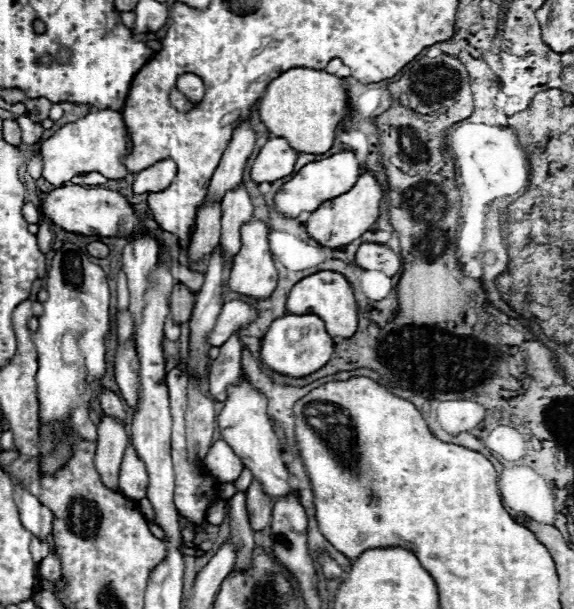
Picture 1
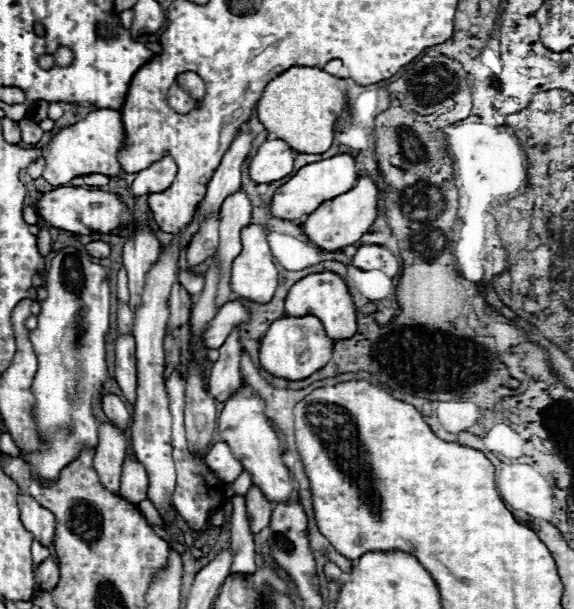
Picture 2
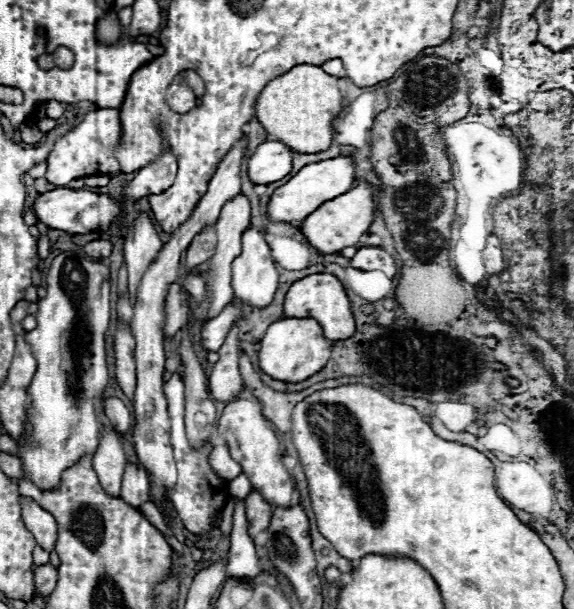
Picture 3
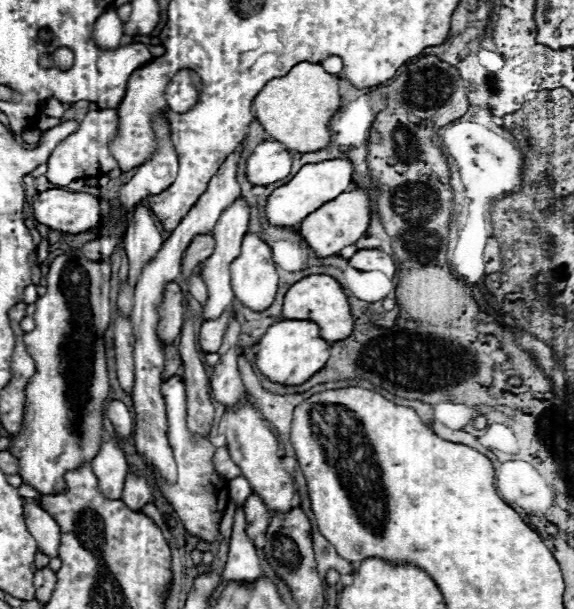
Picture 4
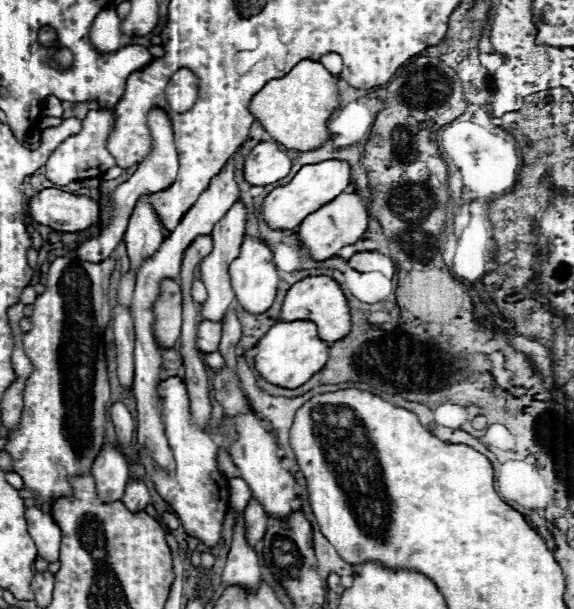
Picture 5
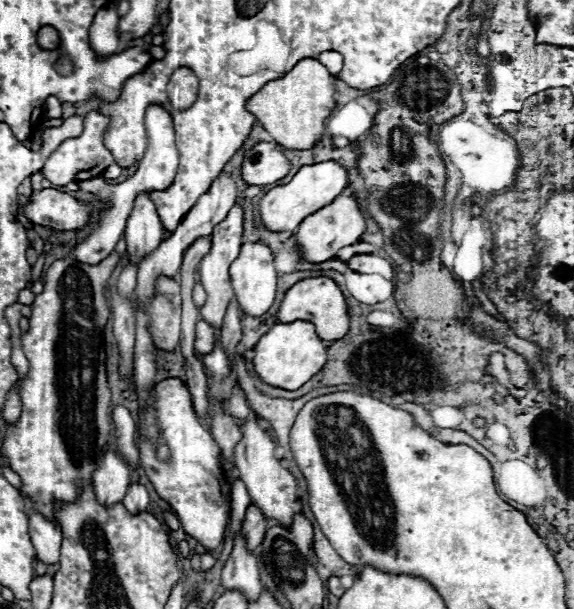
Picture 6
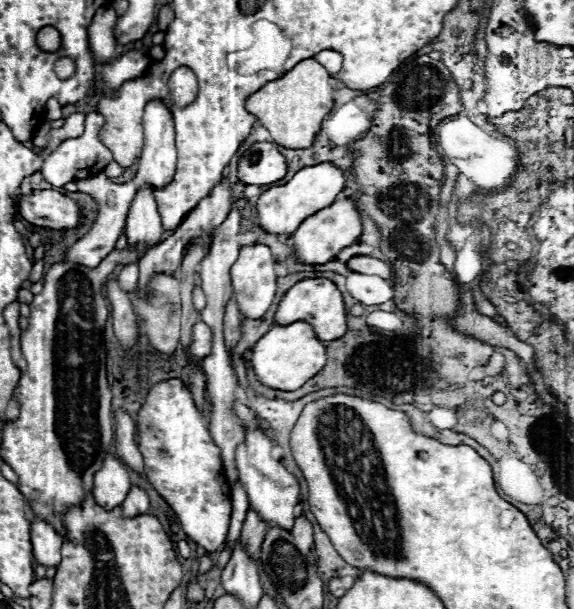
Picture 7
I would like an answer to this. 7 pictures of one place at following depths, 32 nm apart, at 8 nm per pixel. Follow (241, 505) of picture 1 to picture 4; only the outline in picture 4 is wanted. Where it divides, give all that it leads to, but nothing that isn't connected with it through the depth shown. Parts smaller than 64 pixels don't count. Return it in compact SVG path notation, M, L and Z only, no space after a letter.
M236 510L234 516L234 532L230 540L230 554L228 562L222 572L222 582L238 582L238 584L254 584L256 578L262 576L256 548L246 536L246 520L244 512Z

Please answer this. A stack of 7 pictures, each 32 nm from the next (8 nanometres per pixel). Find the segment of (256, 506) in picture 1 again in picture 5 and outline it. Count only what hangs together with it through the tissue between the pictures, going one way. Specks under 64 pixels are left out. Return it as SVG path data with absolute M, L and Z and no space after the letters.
M250 500L244 510L244 530L246 530L248 544L252 548L262 540L268 524L270 524L270 518L266 516L264 508L256 500Z

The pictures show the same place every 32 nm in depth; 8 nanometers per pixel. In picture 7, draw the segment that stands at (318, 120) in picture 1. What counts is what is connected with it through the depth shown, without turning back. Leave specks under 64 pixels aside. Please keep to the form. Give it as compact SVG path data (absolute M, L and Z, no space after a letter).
M308 58L296 64L282 78L272 80L258 92L250 94L246 98L246 110L268 128L276 144L302 150L304 146L312 146L322 118L334 107L334 91L341 87L347 86L330 76L314 58Z

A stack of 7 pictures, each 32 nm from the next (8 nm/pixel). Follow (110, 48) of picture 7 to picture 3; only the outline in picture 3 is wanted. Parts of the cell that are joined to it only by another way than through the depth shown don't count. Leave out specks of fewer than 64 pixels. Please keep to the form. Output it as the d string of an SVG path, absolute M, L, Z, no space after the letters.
M108 12L104 18L100 18L100 22L96 24L96 40L104 42L104 44L116 44L122 36L122 24L116 16L116 12Z

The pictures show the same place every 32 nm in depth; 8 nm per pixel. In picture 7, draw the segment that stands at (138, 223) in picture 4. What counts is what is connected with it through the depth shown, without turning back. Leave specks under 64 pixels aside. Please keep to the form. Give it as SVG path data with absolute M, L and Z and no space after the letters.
M142 186L134 196L126 218L128 244L146 244L146 250L156 246L164 232L152 192L152 186Z

